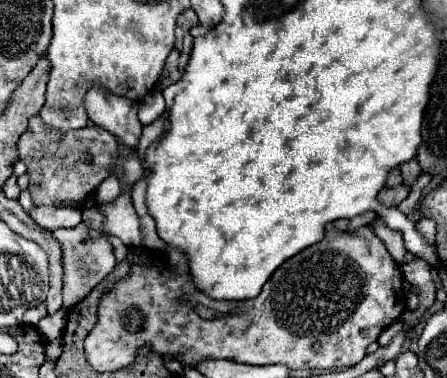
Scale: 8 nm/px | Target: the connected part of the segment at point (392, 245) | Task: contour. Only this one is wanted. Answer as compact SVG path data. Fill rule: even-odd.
M376 218L376 222L372 224L372 228L374 228L374 232L378 234L378 238L386 244L390 256L392 256L396 262L402 264L402 258L404 258L404 254L406 254L402 234L396 232L396 230L392 230L392 228L388 228L380 218Z

